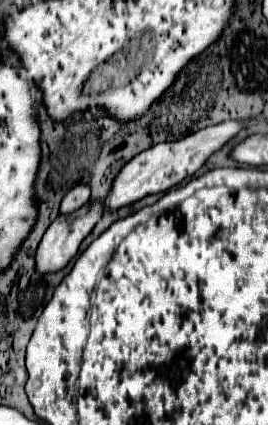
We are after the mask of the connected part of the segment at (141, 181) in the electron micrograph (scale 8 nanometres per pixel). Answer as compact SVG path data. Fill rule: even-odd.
M226 121L214 127L206 127L202 131L196 131L184 139L178 141L168 141L168 143L158 143L156 147L150 147L148 151L142 151L140 155L136 155L132 161L128 161L122 171L118 173L118 177L112 183L112 189L108 193L108 205L110 209L118 209L124 205L130 205L146 195L152 193L162 193L172 189L174 185L178 185L180 181L184 181L188 175L196 173L204 161L218 151L220 147L224 147L238 131L242 129L240 121Z

